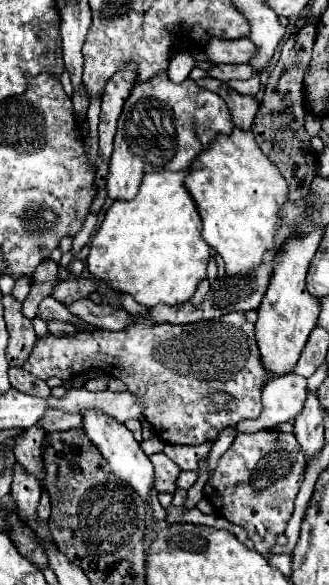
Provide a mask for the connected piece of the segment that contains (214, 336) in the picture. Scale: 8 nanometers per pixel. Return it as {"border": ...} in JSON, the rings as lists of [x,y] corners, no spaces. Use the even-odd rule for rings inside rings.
{"border":[[[229,312],[215,320],[183,326],[151,326],[139,318],[121,332],[87,330],[65,338],[49,334],[47,338],[37,338],[23,368],[41,380],[49,376],[65,380],[89,368],[107,370],[107,374],[123,380],[129,392],[141,400],[145,420],[169,444],[213,442],[221,430],[247,418],[259,418],[261,388],[267,382],[255,344],[255,326],[247,322],[243,312]],[[213,390],[225,390],[233,394],[233,400],[217,407],[208,398]]]}

